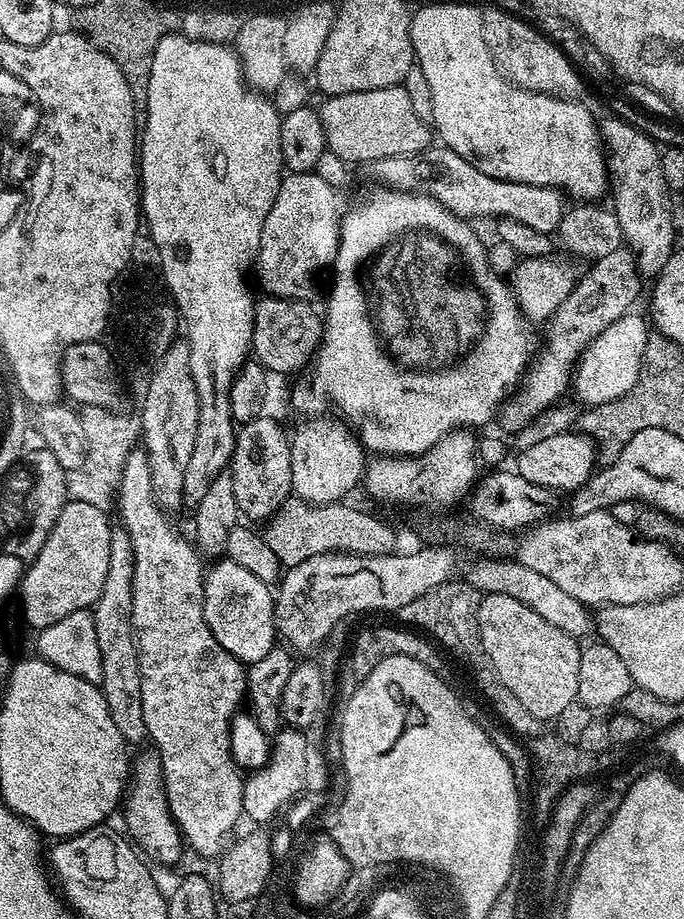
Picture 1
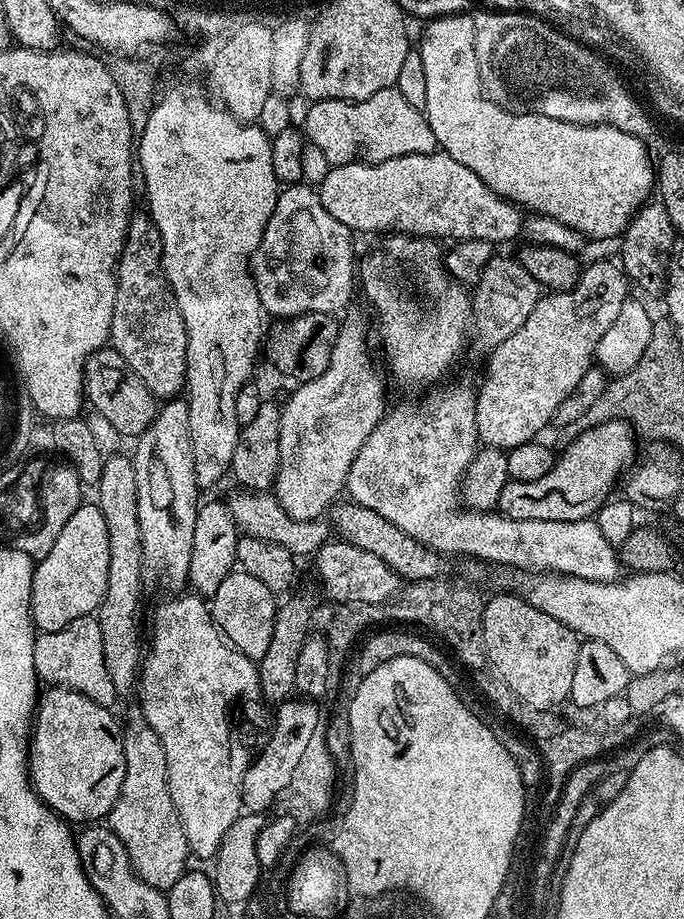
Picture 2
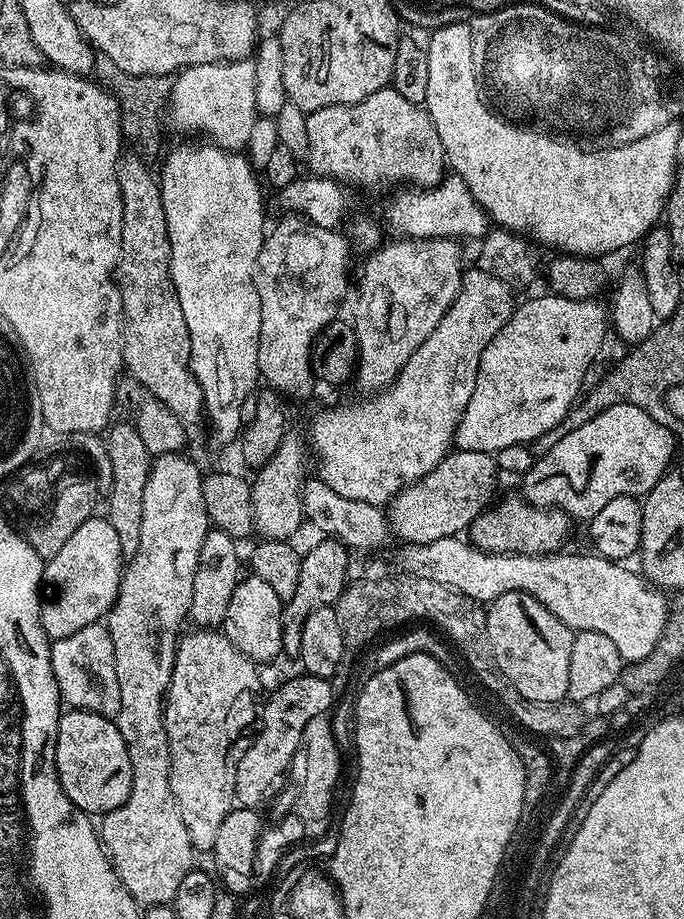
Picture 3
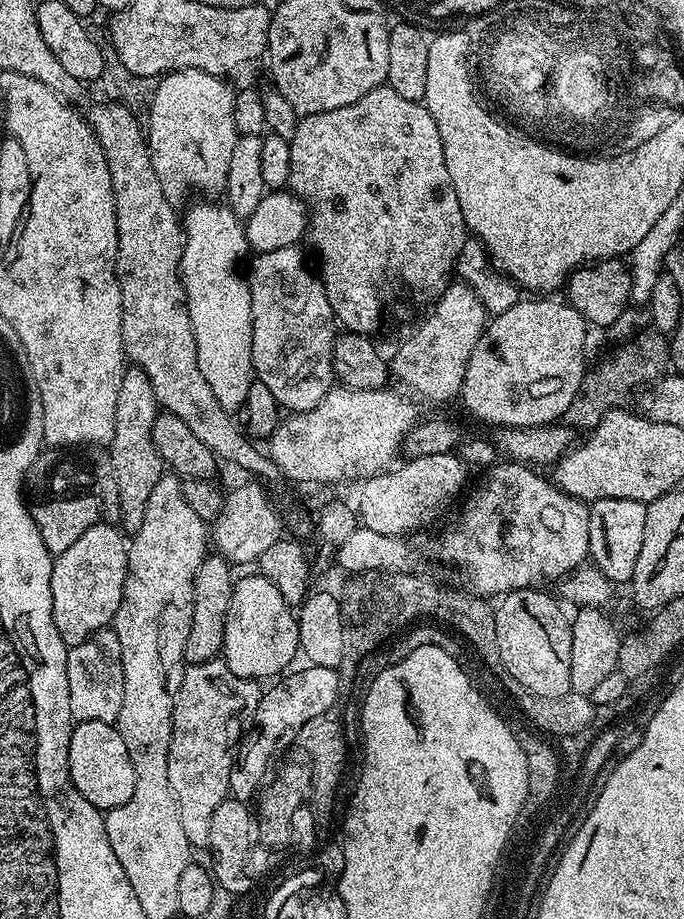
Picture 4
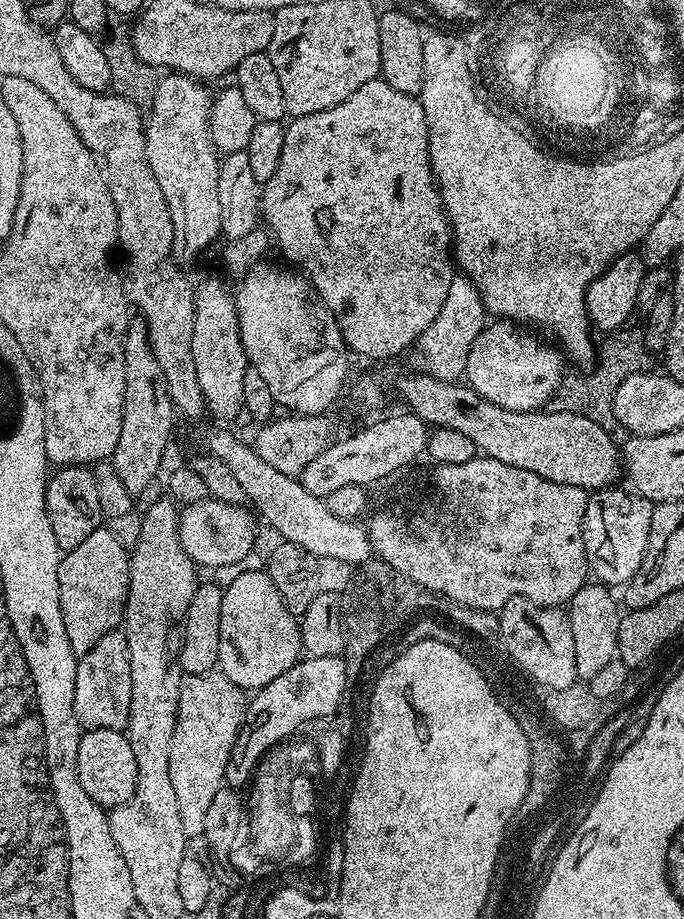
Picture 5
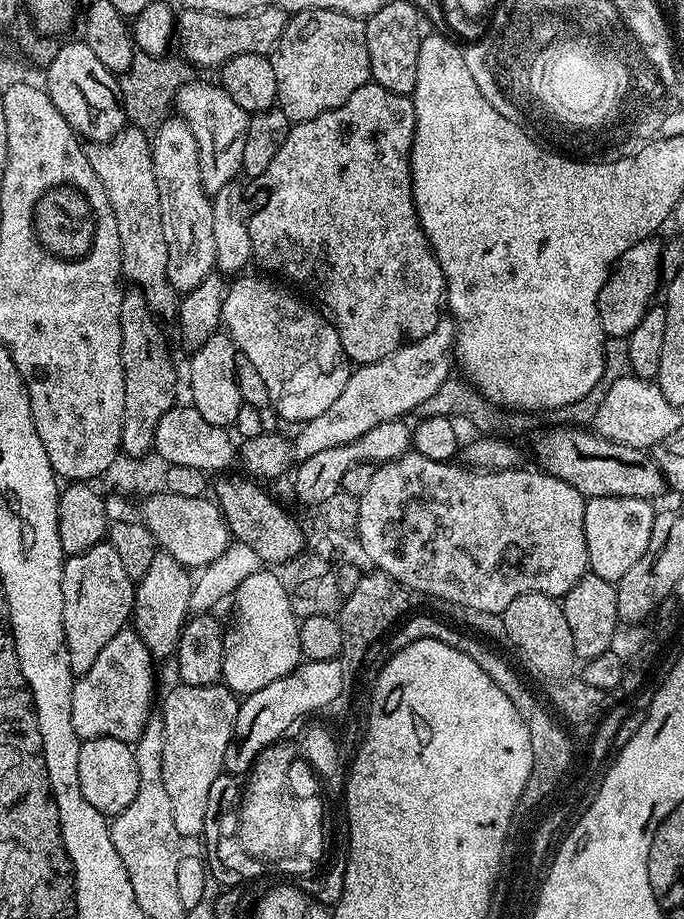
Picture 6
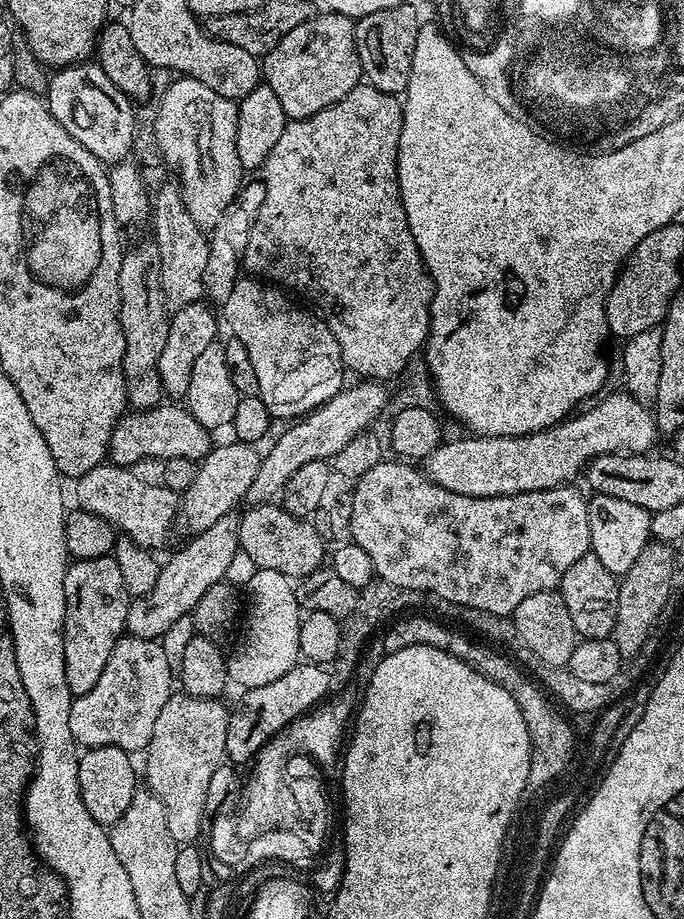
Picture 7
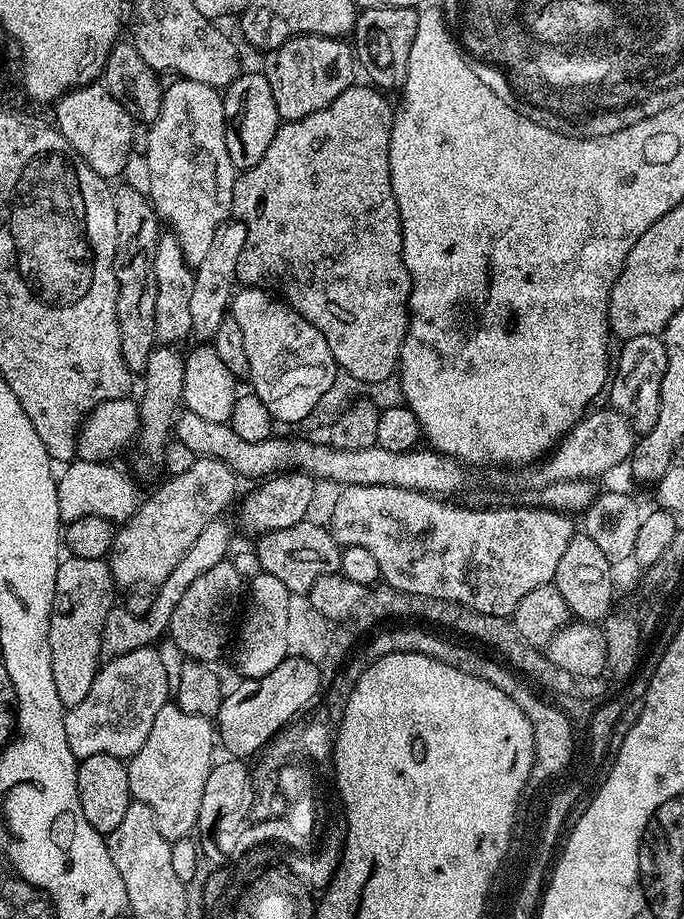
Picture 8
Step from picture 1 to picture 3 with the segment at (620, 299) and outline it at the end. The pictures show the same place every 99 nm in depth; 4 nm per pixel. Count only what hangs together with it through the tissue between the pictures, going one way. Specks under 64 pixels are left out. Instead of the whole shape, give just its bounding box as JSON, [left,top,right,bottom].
[454,294,610,454]

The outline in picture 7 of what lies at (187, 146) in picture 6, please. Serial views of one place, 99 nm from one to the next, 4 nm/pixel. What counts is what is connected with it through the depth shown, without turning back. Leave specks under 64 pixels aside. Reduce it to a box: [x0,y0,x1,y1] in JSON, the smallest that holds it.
[150,183,209,310]

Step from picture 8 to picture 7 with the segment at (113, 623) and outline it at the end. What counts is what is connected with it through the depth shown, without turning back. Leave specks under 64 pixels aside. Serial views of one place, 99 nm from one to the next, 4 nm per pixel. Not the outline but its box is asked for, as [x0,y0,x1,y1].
[124,382,388,640]

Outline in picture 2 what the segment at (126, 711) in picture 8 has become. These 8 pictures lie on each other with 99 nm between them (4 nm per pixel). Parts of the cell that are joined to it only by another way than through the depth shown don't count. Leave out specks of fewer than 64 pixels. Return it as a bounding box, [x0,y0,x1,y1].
[34,615,117,709]

